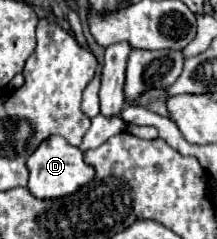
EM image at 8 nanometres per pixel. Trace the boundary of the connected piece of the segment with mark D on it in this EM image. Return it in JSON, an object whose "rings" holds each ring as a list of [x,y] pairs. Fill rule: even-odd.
{"rings":[[[50,135],[48,139],[44,139],[44,143],[40,143],[40,147],[36,147],[36,151],[28,157],[26,167],[30,173],[28,191],[36,199],[56,199],[56,197],[72,195],[74,191],[78,191],[82,185],[86,185],[94,177],[94,169],[84,163],[82,151],[70,145],[60,135]]]}

